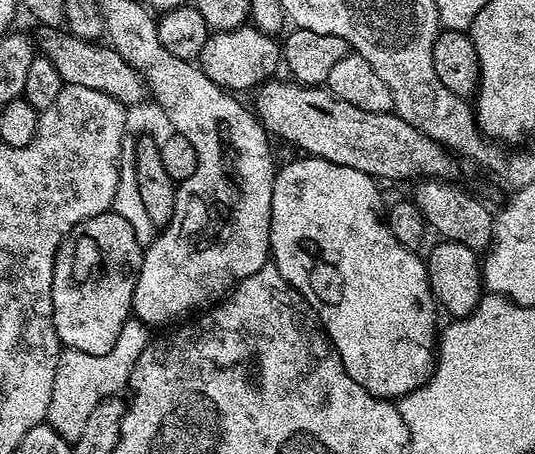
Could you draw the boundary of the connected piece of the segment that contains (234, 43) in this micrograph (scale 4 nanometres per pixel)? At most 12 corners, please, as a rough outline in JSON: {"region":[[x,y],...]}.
{"region":[[254,27],[212,32],[197,64],[225,90],[276,76],[281,45]]}

